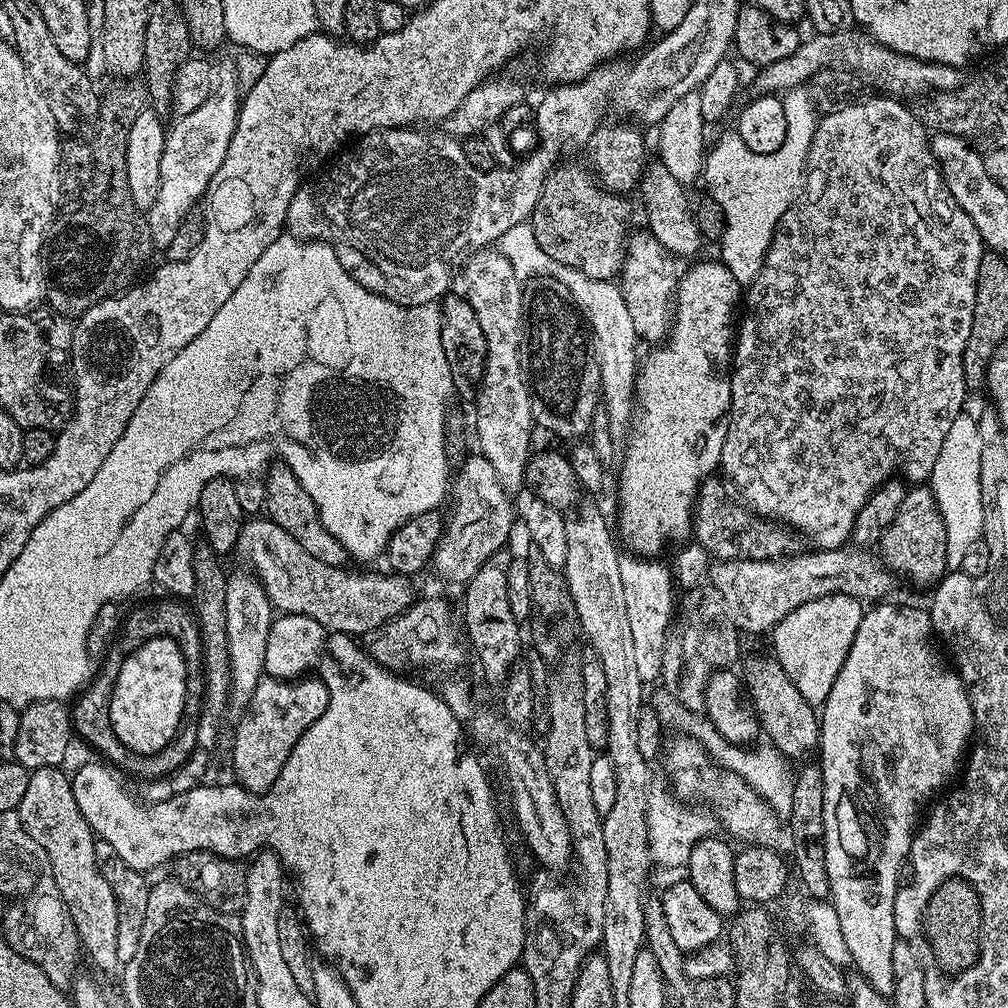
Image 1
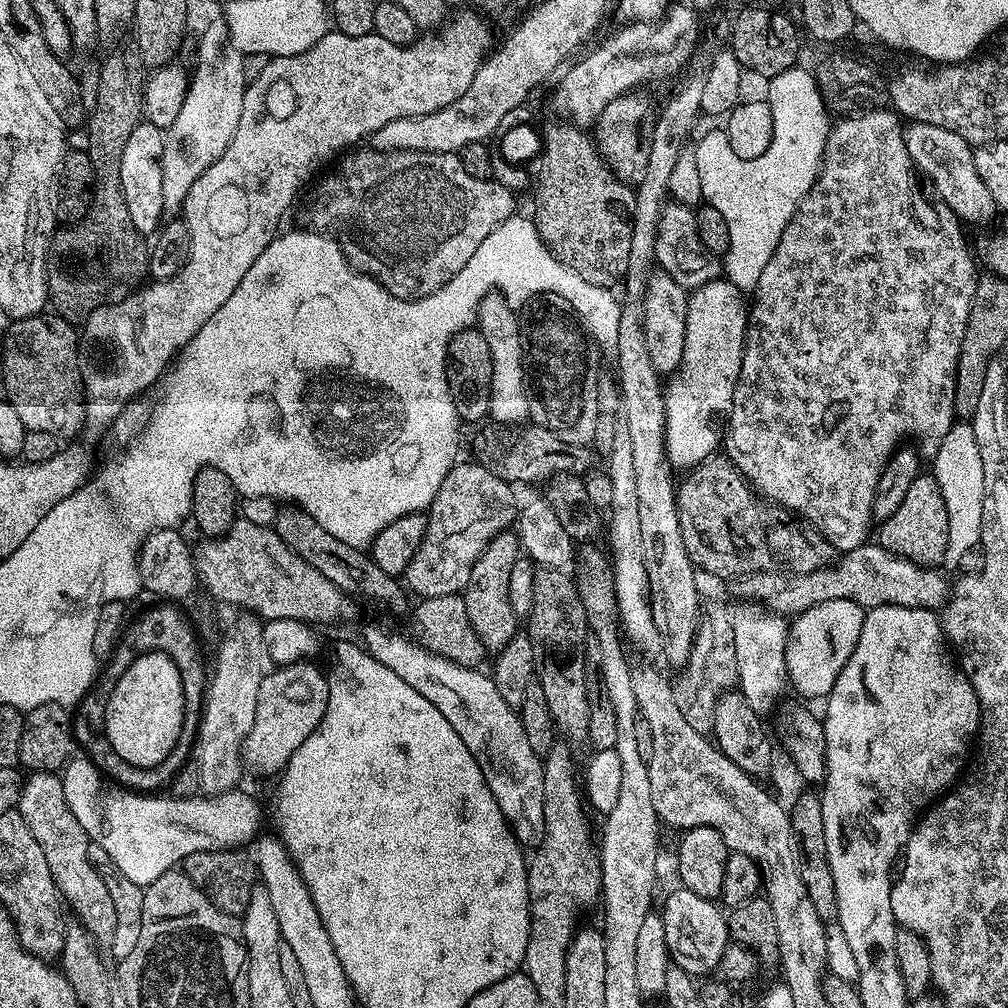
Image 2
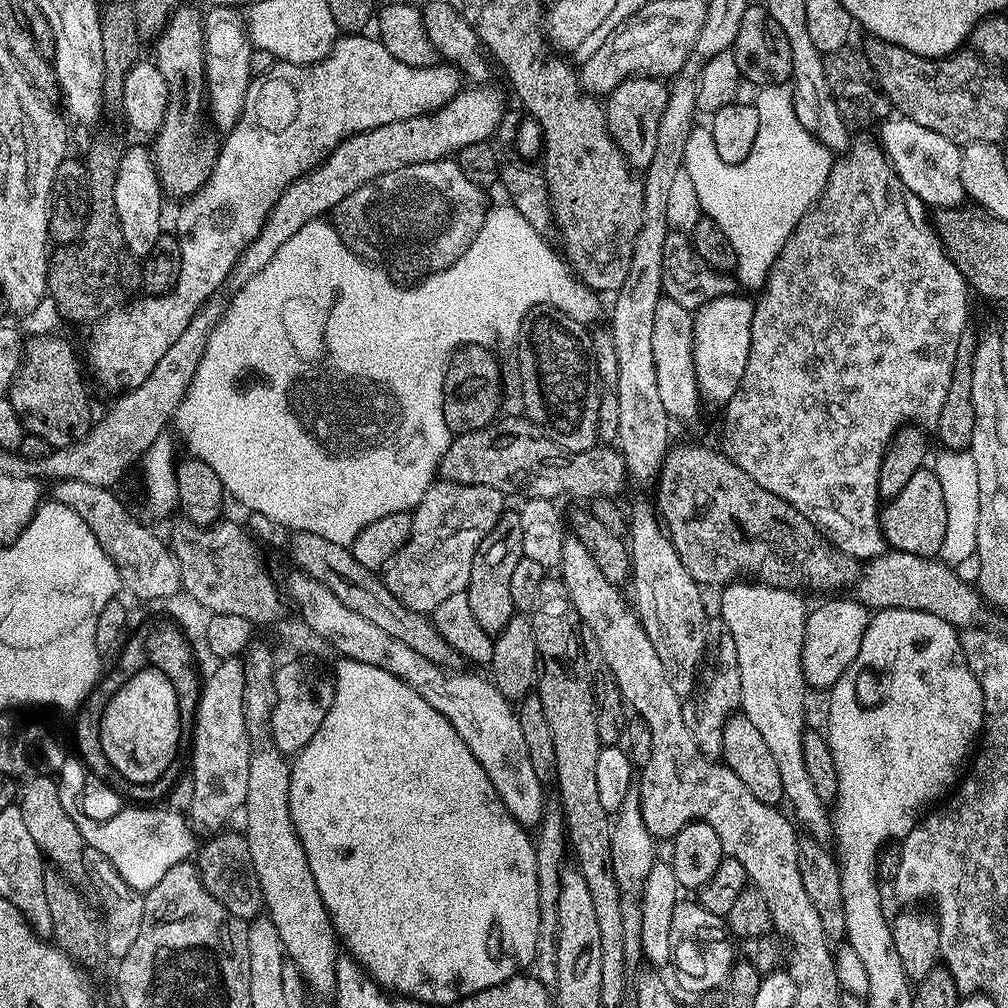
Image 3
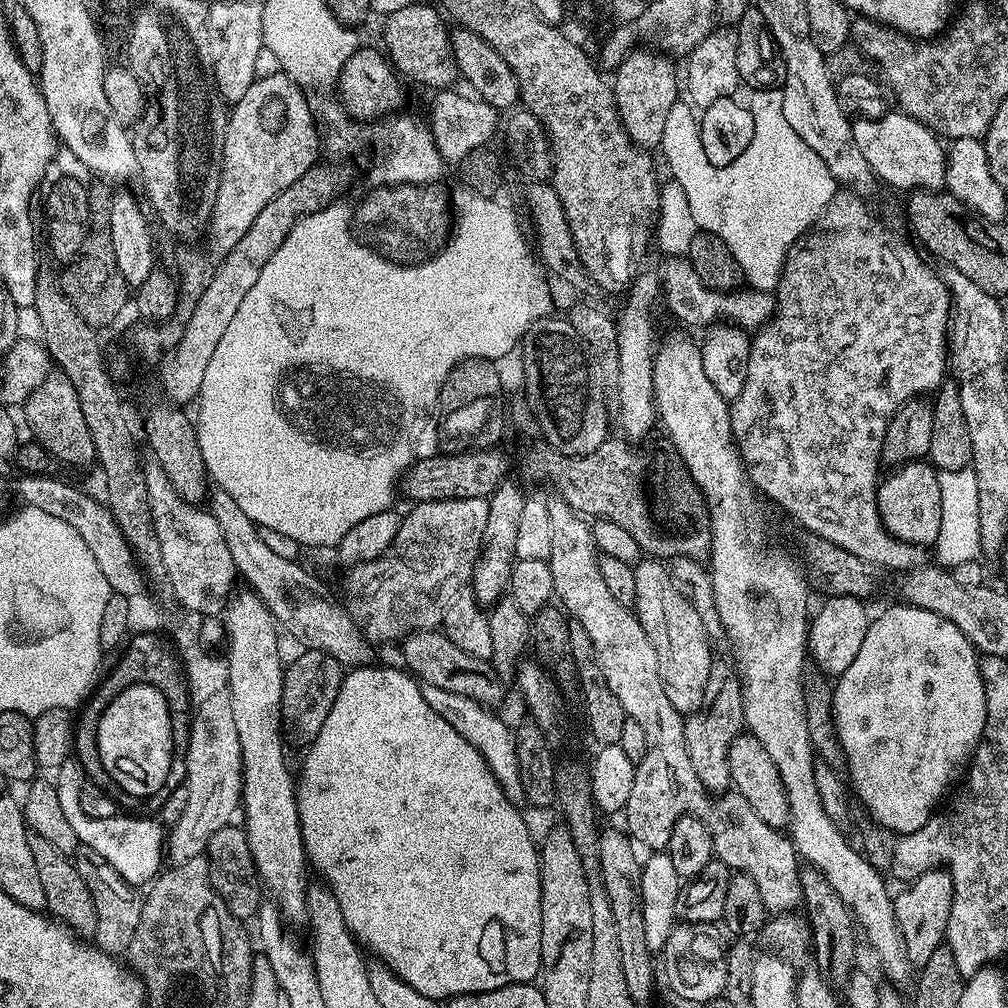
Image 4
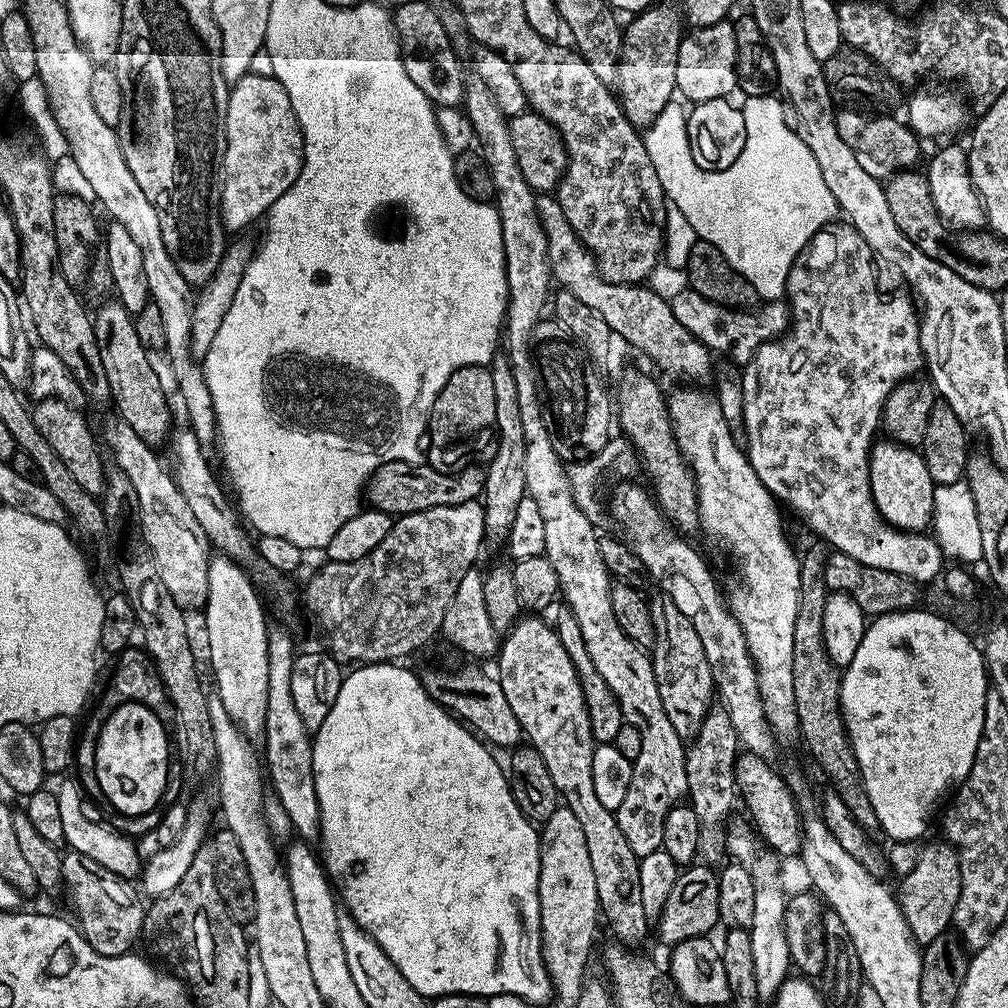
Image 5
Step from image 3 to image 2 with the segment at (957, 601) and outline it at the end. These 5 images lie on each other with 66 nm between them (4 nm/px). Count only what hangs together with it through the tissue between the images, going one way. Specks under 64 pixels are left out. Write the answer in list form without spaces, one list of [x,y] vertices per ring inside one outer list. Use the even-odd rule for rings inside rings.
[[[865,542],[843,553],[834,566],[794,574],[756,572],[743,577],[736,585],[740,598],[781,614],[799,614],[810,610],[810,606],[818,606],[818,602],[831,600],[849,600],[866,610],[878,606],[940,610],[948,603],[950,595],[950,580],[940,570],[910,562],[904,556],[886,551],[878,542]]]

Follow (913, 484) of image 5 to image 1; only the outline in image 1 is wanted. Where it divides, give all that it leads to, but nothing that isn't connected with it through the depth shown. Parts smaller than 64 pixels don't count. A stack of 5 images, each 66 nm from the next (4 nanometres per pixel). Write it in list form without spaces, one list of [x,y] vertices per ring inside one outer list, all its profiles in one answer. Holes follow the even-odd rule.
[[[912,486],[905,491],[902,506],[894,522],[886,526],[878,545],[884,565],[897,577],[905,576],[912,584],[935,585],[949,571],[946,562],[946,522],[942,522],[942,510],[934,498],[931,487]]]

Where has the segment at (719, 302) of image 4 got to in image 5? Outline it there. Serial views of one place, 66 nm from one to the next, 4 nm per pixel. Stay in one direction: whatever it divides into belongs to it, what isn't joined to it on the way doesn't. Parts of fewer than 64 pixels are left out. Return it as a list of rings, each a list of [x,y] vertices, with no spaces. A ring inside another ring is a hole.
[[[684,290],[676,297],[671,297],[670,303],[674,318],[678,318],[678,322],[690,330],[690,334],[698,337],[713,353],[725,352],[740,366],[749,364],[763,344],[779,340],[790,327],[790,309],[784,302],[764,302],[759,305],[761,308],[757,312],[748,312],[715,304],[694,291]]]

